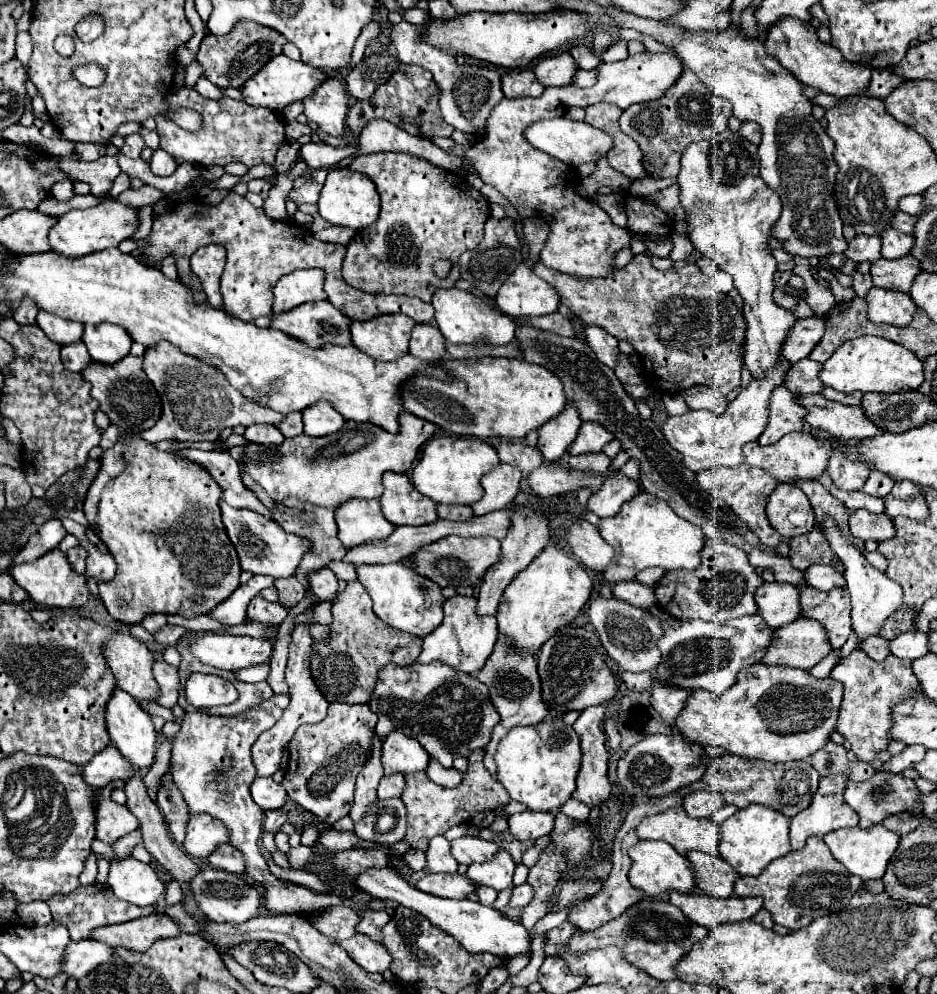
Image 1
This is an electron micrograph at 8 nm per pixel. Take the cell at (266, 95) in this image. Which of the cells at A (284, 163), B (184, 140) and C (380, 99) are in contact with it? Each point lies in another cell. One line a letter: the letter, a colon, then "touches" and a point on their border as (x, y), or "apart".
A: apart
B: touches (260, 106)
C: apart

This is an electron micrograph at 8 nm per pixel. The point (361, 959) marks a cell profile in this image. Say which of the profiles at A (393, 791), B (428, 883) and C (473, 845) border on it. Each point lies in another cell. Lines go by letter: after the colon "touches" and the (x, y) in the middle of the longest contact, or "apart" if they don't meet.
A: apart
B: apart
C: apart

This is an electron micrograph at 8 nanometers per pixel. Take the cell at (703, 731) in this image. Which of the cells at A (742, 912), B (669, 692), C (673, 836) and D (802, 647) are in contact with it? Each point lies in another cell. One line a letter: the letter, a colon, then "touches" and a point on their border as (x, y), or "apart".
A: apart
B: touches (682, 709)
C: apart
D: touches (785, 665)

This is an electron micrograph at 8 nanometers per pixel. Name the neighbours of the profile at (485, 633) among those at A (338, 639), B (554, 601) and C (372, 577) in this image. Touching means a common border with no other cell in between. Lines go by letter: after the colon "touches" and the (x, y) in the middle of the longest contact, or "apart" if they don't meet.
A: touches (421, 649)
B: touches (496, 624)
C: touches (440, 623)

